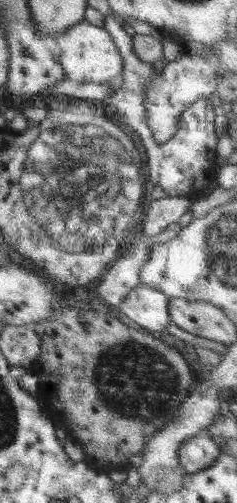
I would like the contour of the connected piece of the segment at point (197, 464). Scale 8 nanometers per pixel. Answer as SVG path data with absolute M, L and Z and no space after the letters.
M203 430L179 448L178 462L186 473L192 474L209 467L221 452L221 447L213 441L212 435Z

